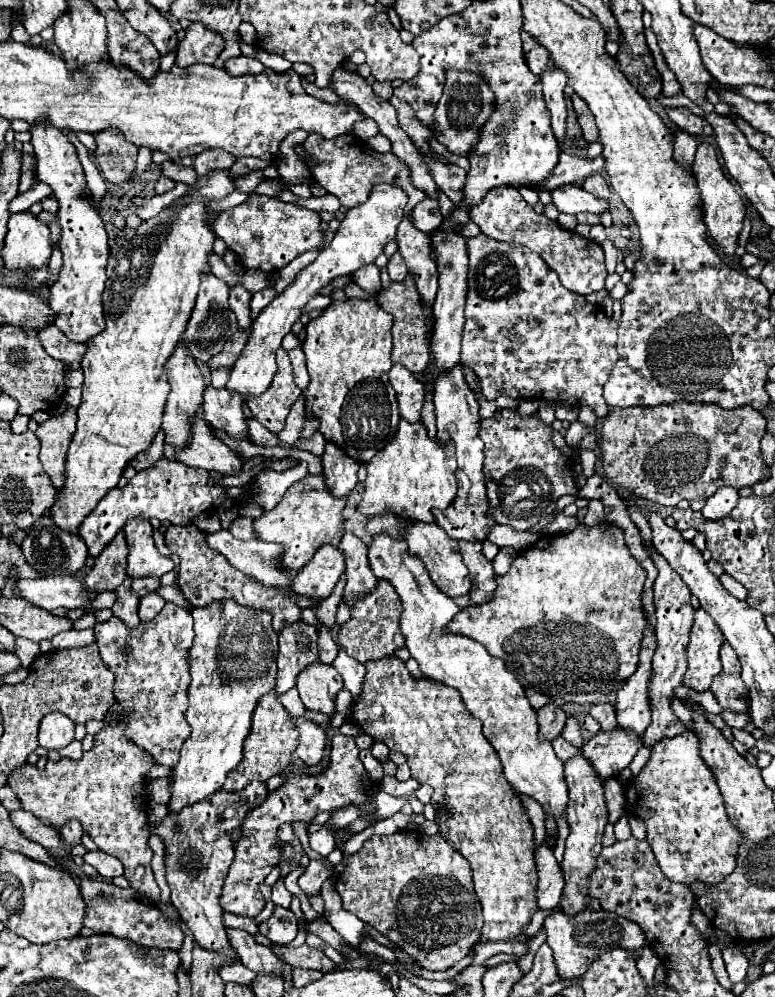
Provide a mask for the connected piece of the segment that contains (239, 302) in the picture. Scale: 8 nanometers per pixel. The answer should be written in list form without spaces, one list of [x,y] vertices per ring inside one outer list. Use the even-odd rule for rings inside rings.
[[[233,285],[229,291],[229,307],[237,315],[239,327],[245,329],[251,323],[251,313],[249,313],[249,299],[251,293],[243,285]]]

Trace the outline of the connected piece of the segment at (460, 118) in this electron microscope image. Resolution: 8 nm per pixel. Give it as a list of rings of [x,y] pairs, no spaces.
[[[447,71],[447,83],[435,111],[437,141],[443,143],[451,153],[459,153],[467,157],[471,145],[477,141],[477,131],[491,115],[491,109],[493,109],[493,91],[487,87],[487,83],[479,75]]]

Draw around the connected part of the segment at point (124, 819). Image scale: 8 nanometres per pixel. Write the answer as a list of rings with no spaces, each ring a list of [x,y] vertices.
[[[103,723],[101,731],[95,735],[95,747],[85,751],[79,761],[61,757],[59,761],[47,761],[43,769],[23,763],[19,771],[13,771],[7,777],[7,785],[15,791],[21,807],[41,819],[41,823],[59,829],[67,821],[77,819],[101,851],[121,859],[131,887],[147,895],[163,911],[169,923],[181,925],[177,909],[171,903],[161,901],[161,891],[151,869],[153,851],[147,845],[149,831],[145,813],[145,781],[151,767],[151,755],[143,755],[131,739],[123,737],[123,727],[107,727],[107,723]]]

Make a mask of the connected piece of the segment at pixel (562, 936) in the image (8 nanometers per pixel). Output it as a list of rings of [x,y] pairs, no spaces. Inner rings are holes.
[[[561,911],[549,915],[545,919],[547,929],[547,943],[553,949],[555,963],[559,969],[559,975],[565,979],[575,979],[587,971],[587,967],[603,953],[619,947],[627,951],[639,951],[645,947],[645,935],[643,929],[637,923],[631,923],[625,917],[619,917],[611,911],[581,911],[579,915],[561,915]]]

